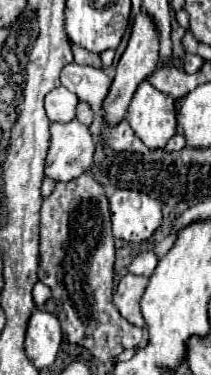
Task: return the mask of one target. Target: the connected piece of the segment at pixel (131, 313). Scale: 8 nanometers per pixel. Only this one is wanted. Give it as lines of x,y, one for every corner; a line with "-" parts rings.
127,273
119,285
117,285
117,291
113,295
113,303
115,307
119,309
119,313
133,325
137,327
145,327
145,319
141,315
141,297
143,297
143,291
147,287
147,277
143,275
133,275
133,273

